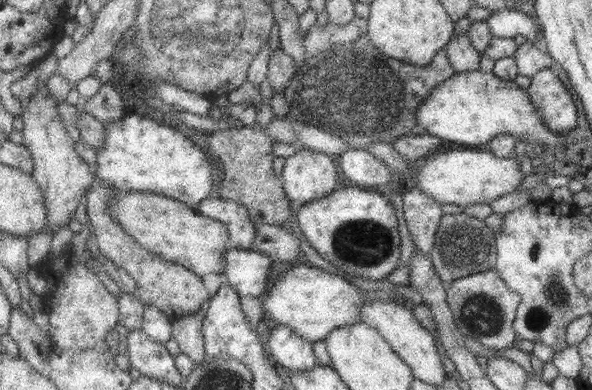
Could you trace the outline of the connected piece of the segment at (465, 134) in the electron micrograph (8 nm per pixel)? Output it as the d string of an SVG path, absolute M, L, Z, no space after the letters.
M456 72L439 83L430 95L418 106L416 122L427 134L438 136L449 142L478 147L487 144L494 136L512 134L532 145L561 146L562 132L544 126L538 110L530 101L527 87L514 80L501 80L492 72Z

